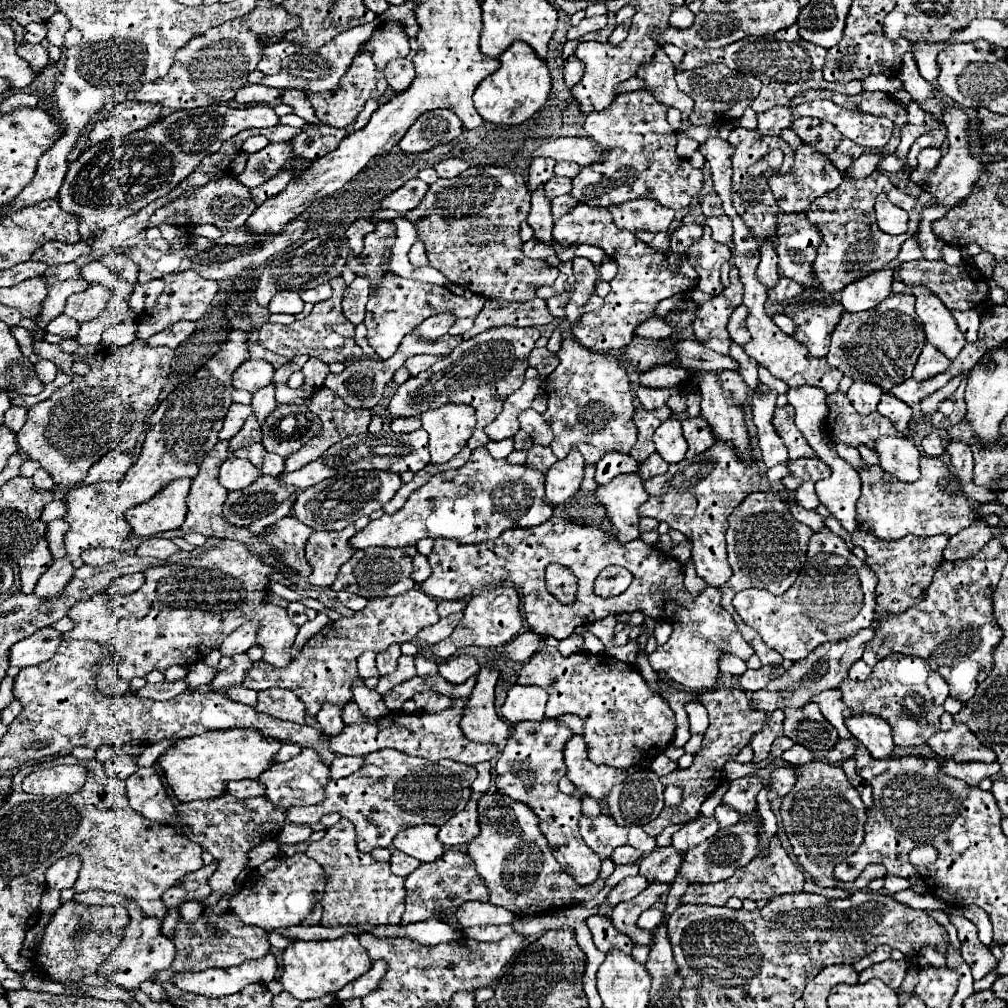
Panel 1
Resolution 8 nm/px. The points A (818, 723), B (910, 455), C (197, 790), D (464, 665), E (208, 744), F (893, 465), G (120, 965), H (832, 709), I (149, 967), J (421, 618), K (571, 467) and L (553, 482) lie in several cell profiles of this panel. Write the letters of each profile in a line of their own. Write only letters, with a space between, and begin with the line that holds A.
A
B F
C E
D
G I
H
J
K L

